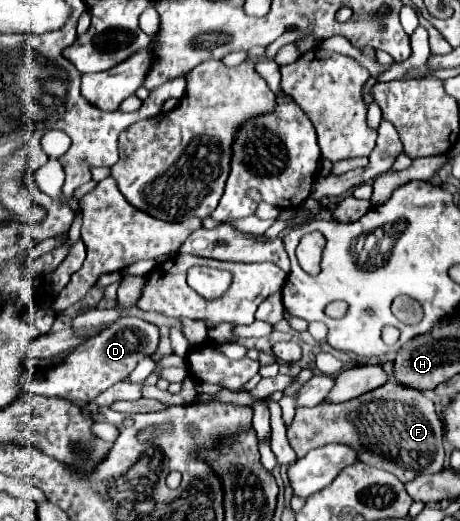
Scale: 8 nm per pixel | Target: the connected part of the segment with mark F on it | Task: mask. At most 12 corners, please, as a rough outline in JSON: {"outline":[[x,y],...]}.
{"outline":[[394,379],[298,407],[298,457],[330,443],[402,483],[444,467],[444,429]]}

